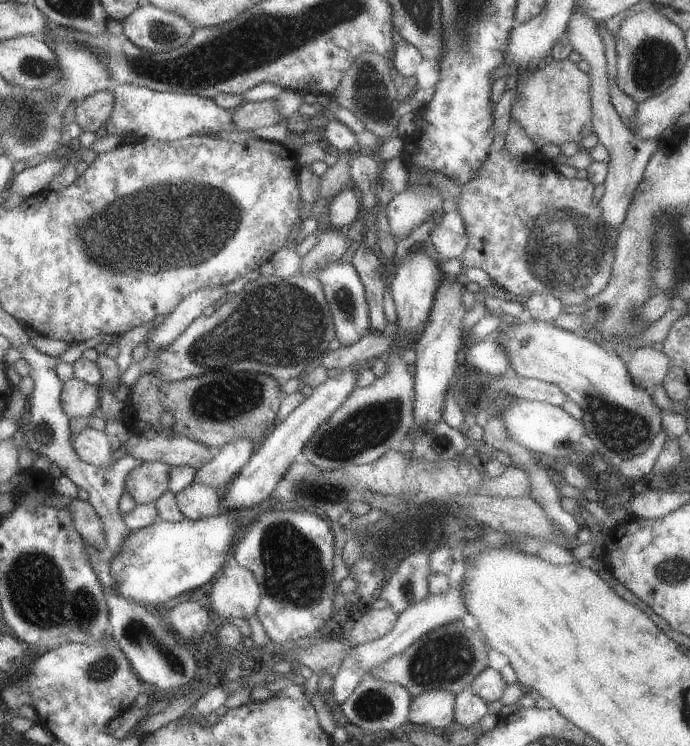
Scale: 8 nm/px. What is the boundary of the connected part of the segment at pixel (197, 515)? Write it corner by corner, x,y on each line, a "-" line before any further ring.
189,484
179,494
175,494
175,500
183,518
189,522
195,522
205,518
215,518
221,514
219,496
221,494
215,492
213,488
207,488
201,484

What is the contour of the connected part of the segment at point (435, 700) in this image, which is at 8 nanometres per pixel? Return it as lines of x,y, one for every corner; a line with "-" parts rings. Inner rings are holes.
429,690
411,700
407,722
429,730
451,730
455,726
455,696
447,690

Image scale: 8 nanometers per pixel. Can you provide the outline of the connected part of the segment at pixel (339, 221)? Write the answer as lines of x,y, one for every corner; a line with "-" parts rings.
343,188
327,206
325,214
329,216
331,228
349,228
357,214
363,214
361,200
355,188

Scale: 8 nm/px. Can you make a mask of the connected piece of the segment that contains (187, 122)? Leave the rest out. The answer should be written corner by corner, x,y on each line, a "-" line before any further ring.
117,86
111,90
115,96
113,112
109,120
103,124
105,134
113,136
129,136
133,134
139,138
153,138
161,142
183,140
187,136
205,134
209,130
231,130
231,112
221,110
213,104
213,100
189,94
163,94
153,92
149,88
133,88
133,86

